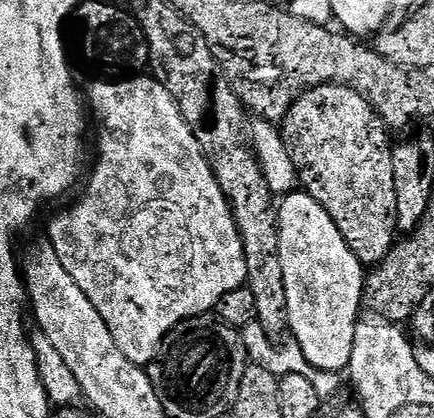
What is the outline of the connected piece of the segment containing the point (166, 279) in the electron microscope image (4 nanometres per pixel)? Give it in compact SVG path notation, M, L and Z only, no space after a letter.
M136 74L133 80L116 80L113 84L96 84L92 89L87 89L86 100L90 105L91 115L100 123L100 133L96 136L96 165L91 165L90 175L83 185L84 193L77 198L76 204L64 208L48 224L46 238L54 246L58 258L62 258L62 266L66 266L66 274L78 282L82 294L94 302L98 314L110 326L110 334L114 334L114 342L118 342L118 350L130 358L130 362L141 366L148 366L152 359L155 361L161 355L162 345L176 331L179 324L198 316L211 313L220 303L220 299L230 290L238 290L245 287L248 270L246 268L246 254L244 242L240 236L240 230L236 225L236 219L232 216L232 206L228 203L228 197L220 189L220 183L216 180L216 174L208 163L208 157L204 154L204 146L196 137L196 129L186 119L185 109L181 101L171 92L163 79L151 80L148 74Z

